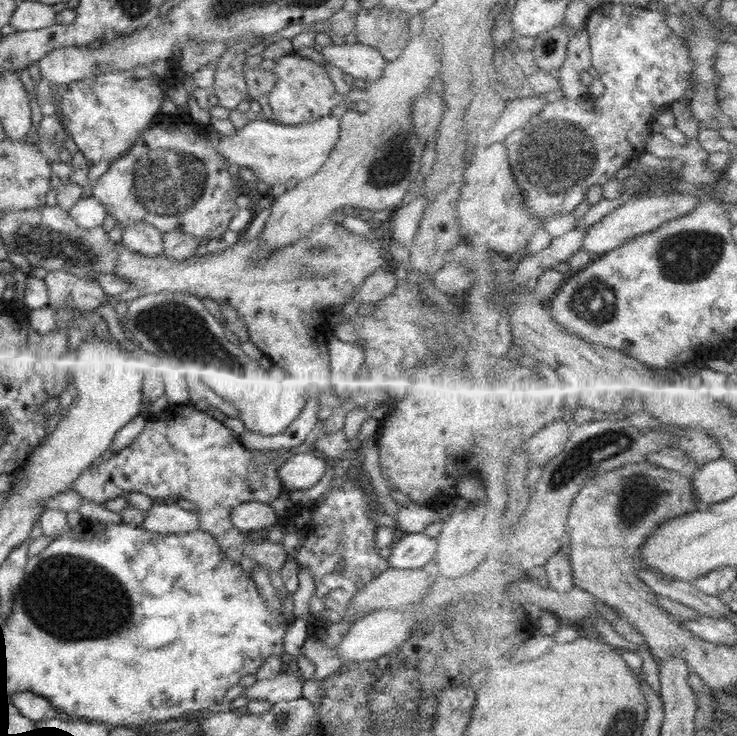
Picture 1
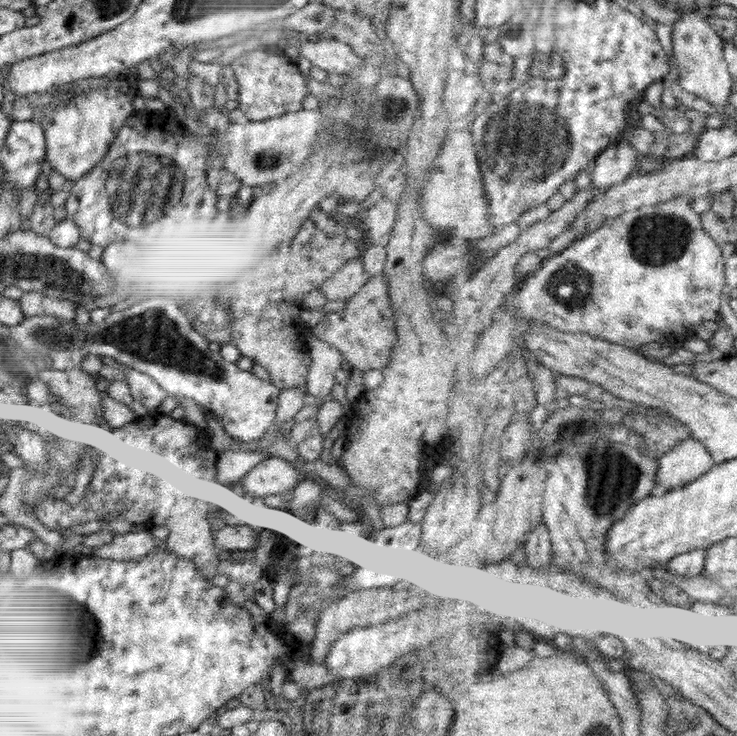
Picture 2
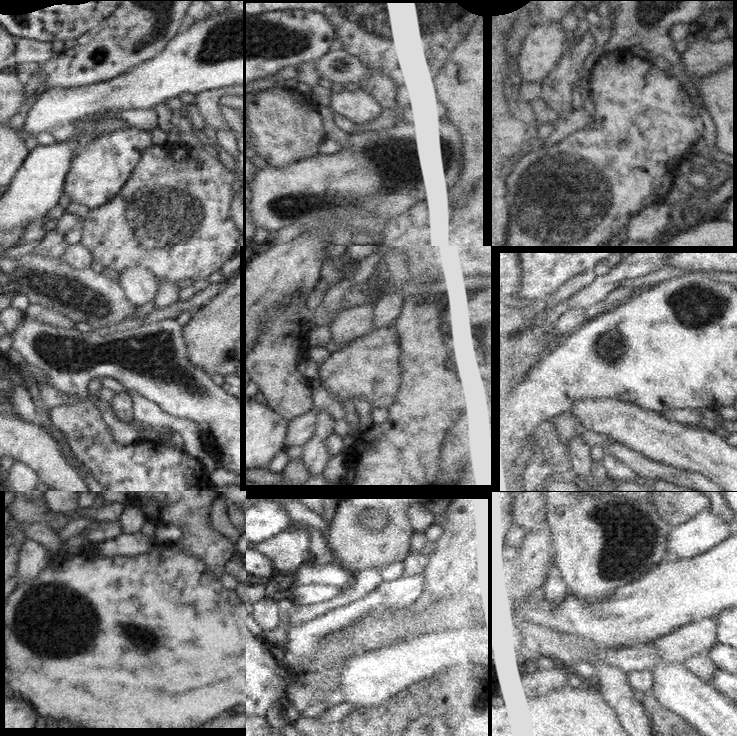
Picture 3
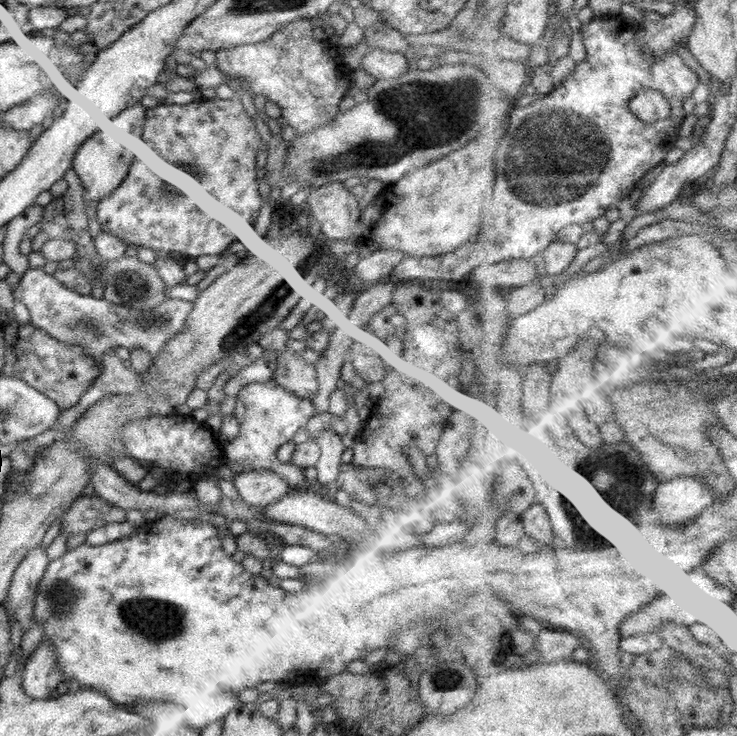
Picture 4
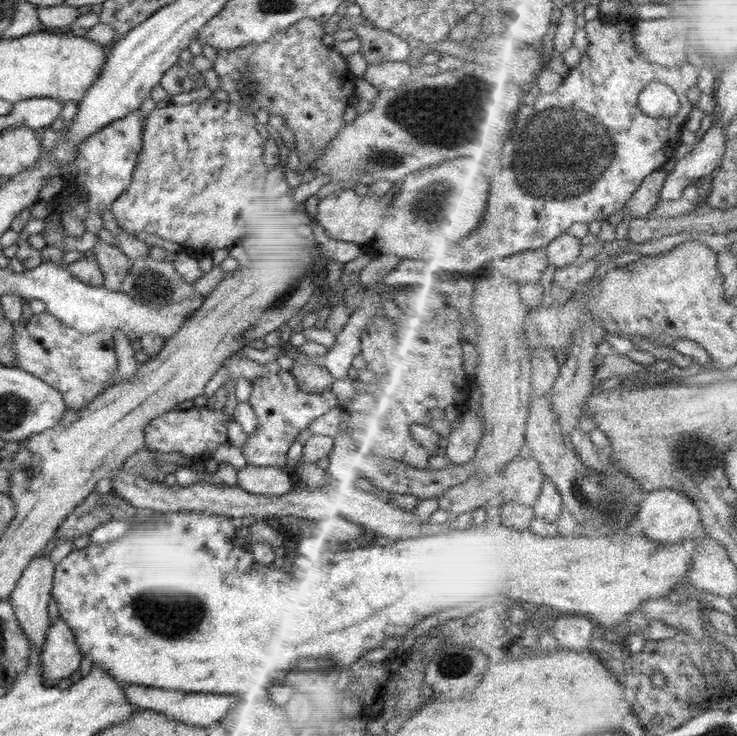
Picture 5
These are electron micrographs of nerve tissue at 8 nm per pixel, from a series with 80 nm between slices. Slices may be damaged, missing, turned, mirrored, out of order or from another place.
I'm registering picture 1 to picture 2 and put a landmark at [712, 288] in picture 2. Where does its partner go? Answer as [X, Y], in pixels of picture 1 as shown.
[734, 308]

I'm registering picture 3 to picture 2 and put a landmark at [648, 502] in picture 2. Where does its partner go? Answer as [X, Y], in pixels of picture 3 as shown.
[670, 564]

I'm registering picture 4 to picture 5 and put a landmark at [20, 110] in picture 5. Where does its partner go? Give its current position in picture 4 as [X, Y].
[7, 118]

